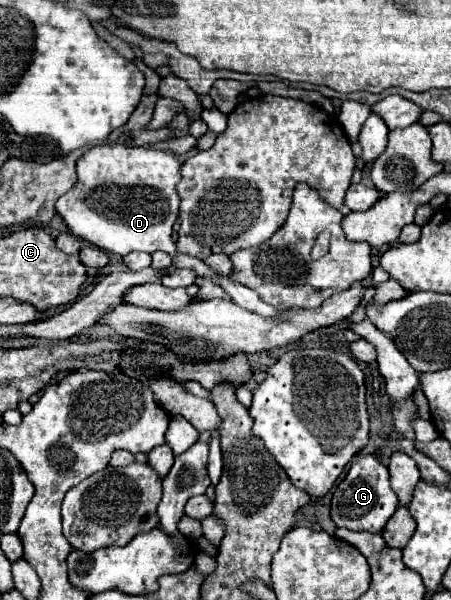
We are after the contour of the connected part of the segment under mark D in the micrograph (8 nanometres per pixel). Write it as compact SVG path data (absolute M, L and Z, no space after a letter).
M113 142L93 146L77 160L77 182L57 200L55 210L63 218L71 234L109 254L125 256L133 250L149 254L155 250L163 250L171 254L171 258L175 258L175 242L171 240L171 234L179 212L179 196L175 188L181 180L181 164L183 162L179 154L155 148L153 144L131 146L125 142Z

